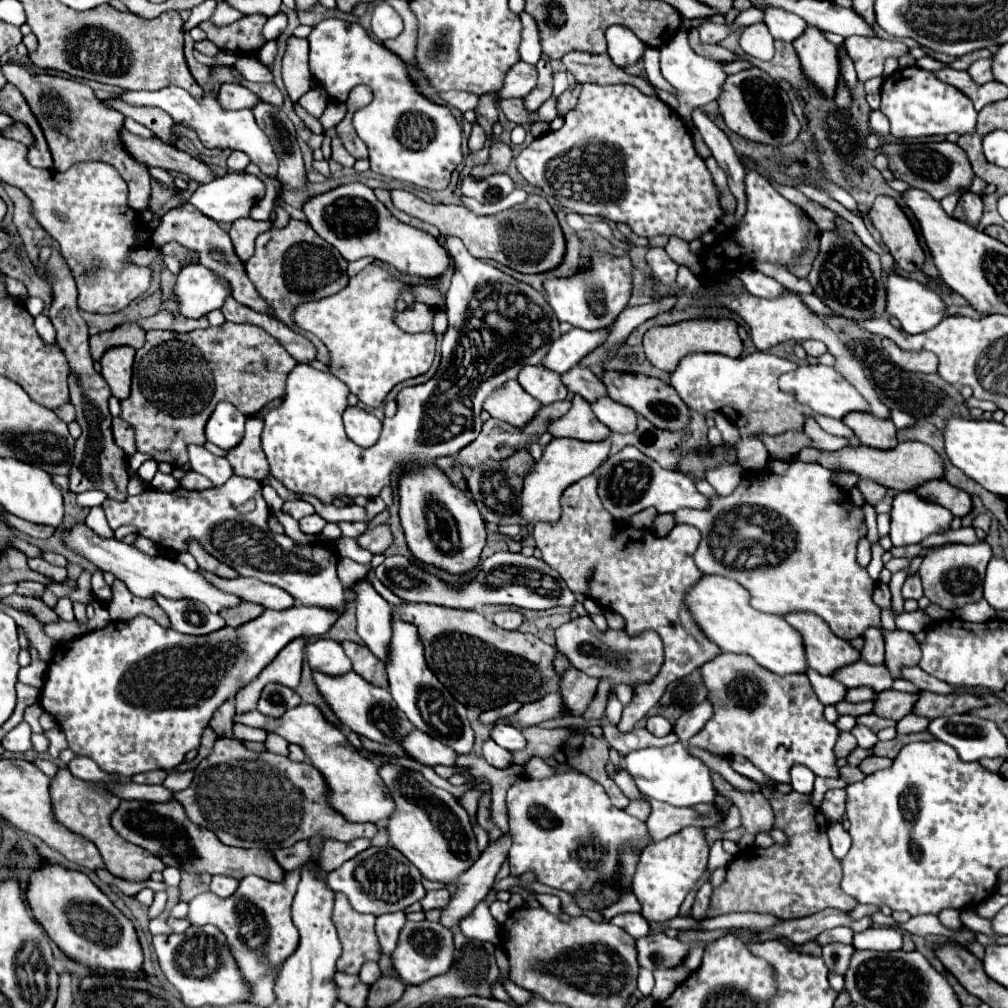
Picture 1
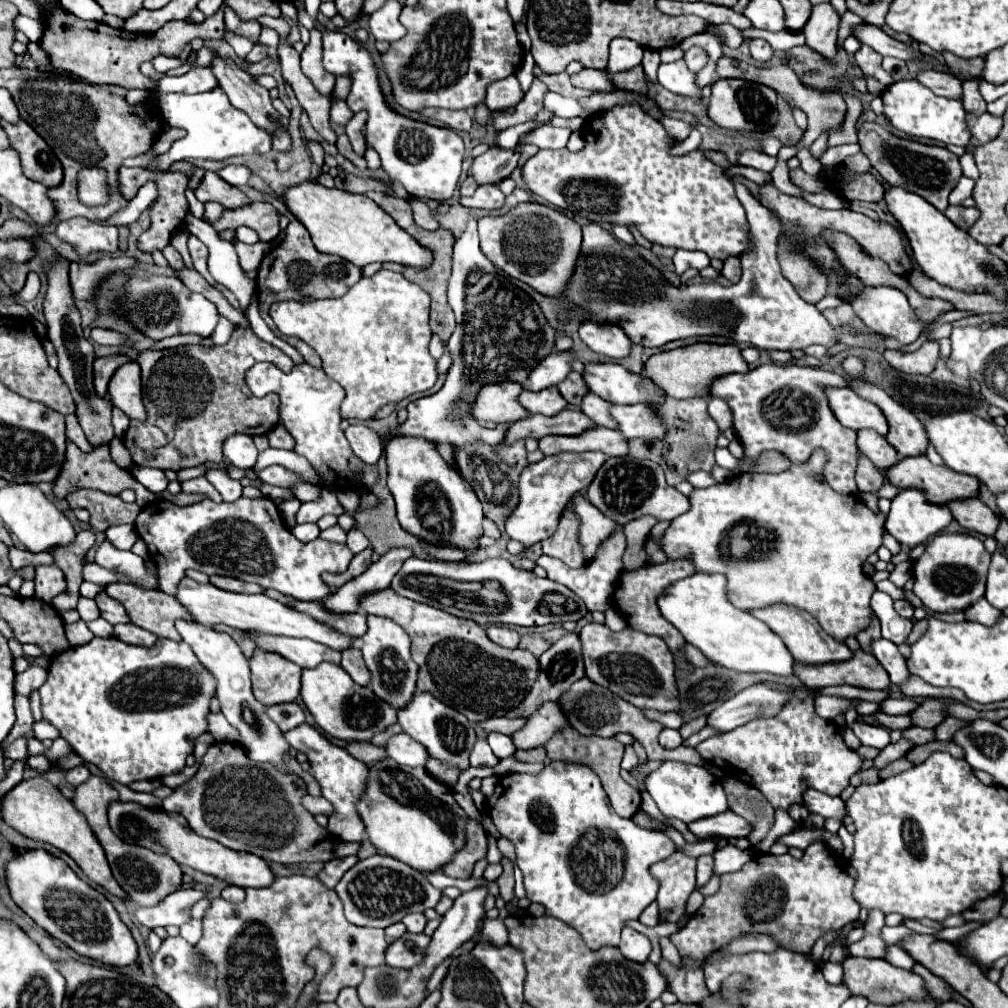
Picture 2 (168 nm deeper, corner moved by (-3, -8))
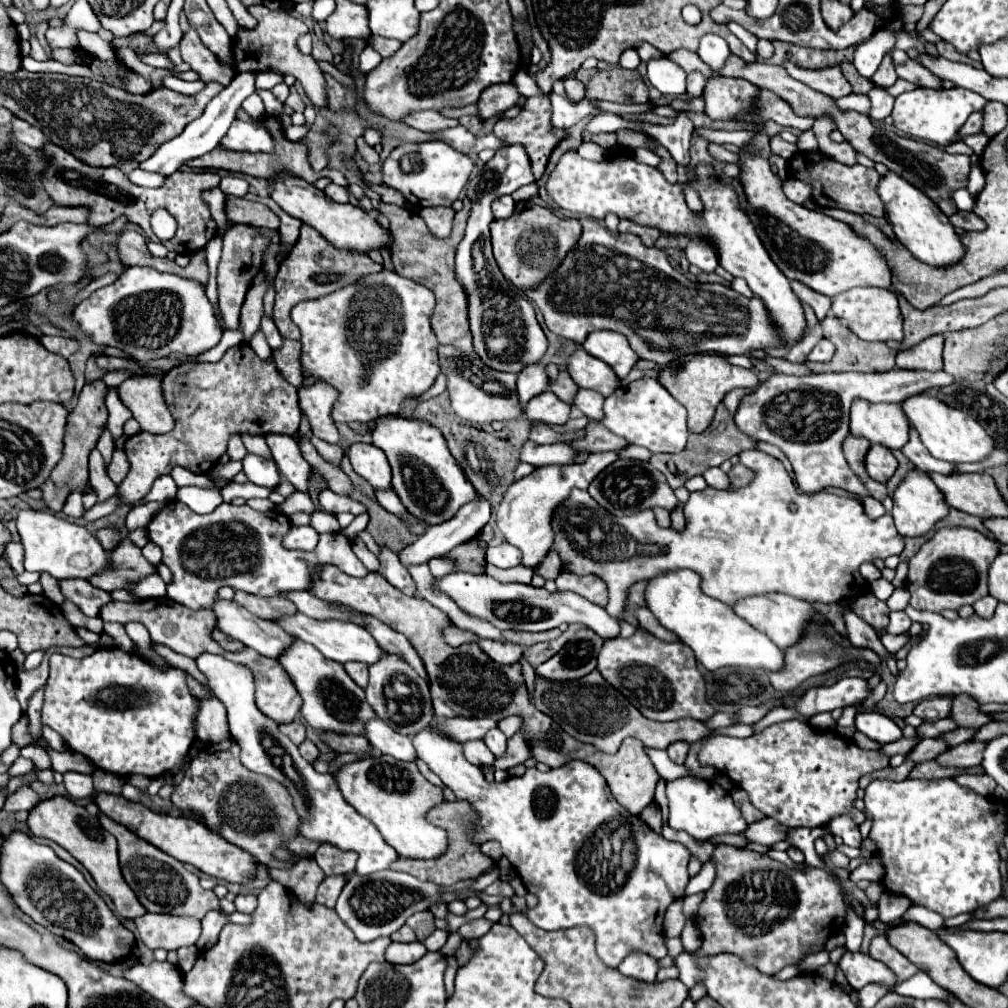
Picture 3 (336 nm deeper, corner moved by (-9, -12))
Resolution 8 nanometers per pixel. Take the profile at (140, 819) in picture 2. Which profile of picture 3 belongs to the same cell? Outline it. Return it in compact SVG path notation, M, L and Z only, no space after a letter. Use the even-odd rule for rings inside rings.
M96 791L94 803L110 819L126 825L138 837L146 839L154 847L158 847L164 853L172 855L174 859L198 867L206 875L212 875L212 877L222 879L222 881L232 881L232 883L244 883L244 881L248 881L248 879L254 877L256 863L254 863L254 859L252 859L250 853L246 853L240 847L228 843L222 835L210 831L206 825L194 823L194 819L172 817L172 815L164 815L164 813L154 813L154 811L150 811L142 803L134 803L134 801L124 799L122 795L112 795L112 793L102 793L102 791Z

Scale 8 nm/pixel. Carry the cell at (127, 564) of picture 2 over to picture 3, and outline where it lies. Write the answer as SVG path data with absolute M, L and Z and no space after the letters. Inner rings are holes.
M154 573L154 575L148 575L148 577L140 579L140 583L130 587L128 591L138 595L138 597L152 599L152 597L164 597L166 595L166 585L162 583L162 579L158 579L158 573Z

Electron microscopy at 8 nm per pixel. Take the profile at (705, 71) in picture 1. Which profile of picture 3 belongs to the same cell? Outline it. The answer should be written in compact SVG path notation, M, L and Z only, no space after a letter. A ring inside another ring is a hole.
M668 57L648 61L648 81L664 95L682 95L686 89L686 73Z

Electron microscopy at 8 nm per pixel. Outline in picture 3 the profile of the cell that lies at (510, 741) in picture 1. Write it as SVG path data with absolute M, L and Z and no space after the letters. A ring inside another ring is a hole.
M498 727L490 729L490 731L484 735L482 741L486 743L486 747L488 747L496 757L502 755L502 751L506 749L506 737L504 737L504 733L502 733Z

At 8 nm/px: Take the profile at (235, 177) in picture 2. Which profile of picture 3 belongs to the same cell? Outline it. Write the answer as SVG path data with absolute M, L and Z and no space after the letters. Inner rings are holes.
M228 175L228 177L222 177L222 183L220 183L220 189L224 195L234 195L234 197L244 197L248 193L248 183L240 177L234 177L234 175Z

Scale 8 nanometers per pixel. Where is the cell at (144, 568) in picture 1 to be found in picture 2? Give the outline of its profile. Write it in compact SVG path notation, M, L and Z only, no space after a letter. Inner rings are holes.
M184 577L178 583L178 591L176 591L176 601L188 609L188 613L204 625L230 625L236 629L246 629L246 631L262 631L266 635L286 635L286 637L308 637L312 641L324 643L332 649L344 651L352 645L354 637L338 633L318 621L314 621L310 615L304 615L292 607L286 607L266 595L244 595L244 593L232 593L232 591L224 591L214 587L212 583L196 583L190 577Z

